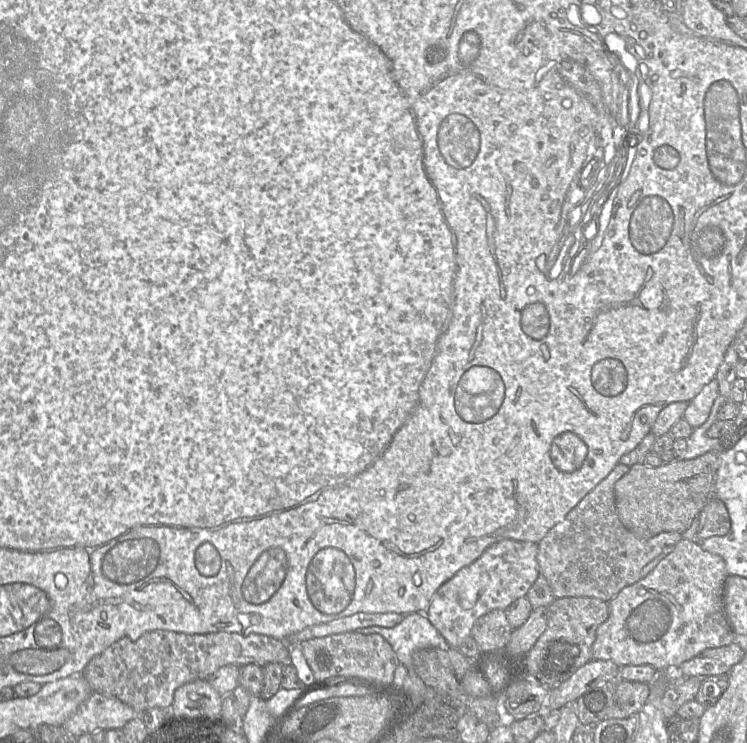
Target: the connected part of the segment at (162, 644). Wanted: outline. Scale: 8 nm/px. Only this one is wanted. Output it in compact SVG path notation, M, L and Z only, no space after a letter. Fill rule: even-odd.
M153 630L137 640L124 637L95 656L82 671L92 692L114 697L143 713L154 707L170 709L175 690L195 680L206 680L225 665L244 666L289 663L290 645L263 634L242 635L229 632L185 634Z

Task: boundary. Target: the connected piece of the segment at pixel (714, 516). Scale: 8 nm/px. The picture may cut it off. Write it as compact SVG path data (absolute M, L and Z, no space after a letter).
M712 497L698 515L699 527L697 543L713 536L724 536L731 528L730 517L725 504L717 497Z

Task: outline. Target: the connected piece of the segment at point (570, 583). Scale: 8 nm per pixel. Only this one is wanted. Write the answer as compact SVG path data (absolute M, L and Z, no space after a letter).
M618 463L538 543L538 572L547 580L555 599L593 597L610 602L624 587L642 578L645 565L663 550L668 553L682 539L679 532L662 532L644 539L623 525L616 510L614 487L629 469L629 466Z

